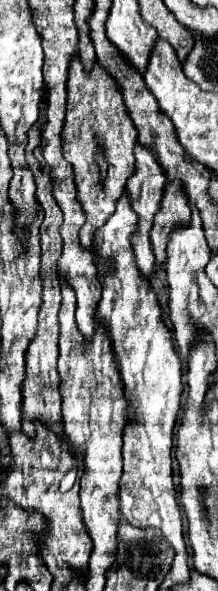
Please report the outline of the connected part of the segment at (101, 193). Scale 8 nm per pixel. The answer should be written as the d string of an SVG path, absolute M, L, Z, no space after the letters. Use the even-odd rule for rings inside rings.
M75 55L75 63L71 63L69 81L67 81L67 117L61 131L63 139L63 155L73 165L75 183L79 191L79 201L87 213L87 221L81 227L81 245L87 251L93 251L95 233L105 221L113 215L117 199L125 193L129 177L135 173L135 155L133 149L137 145L137 131L131 123L127 109L123 107L123 97L115 91L115 81L99 63L95 63L95 71L87 75L83 65L79 63L79 55ZM97 153L101 153L107 161L107 175L101 177L101 169L97 165Z

